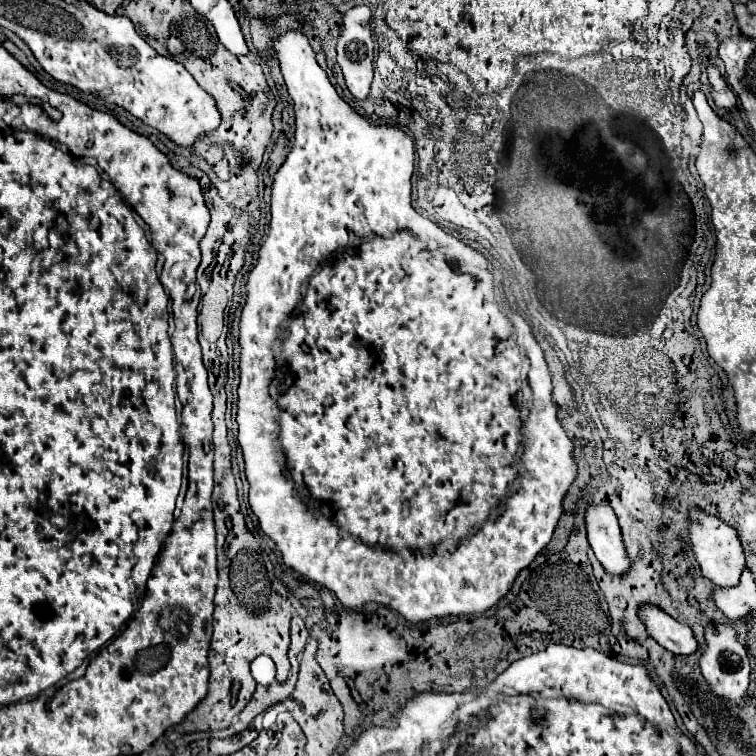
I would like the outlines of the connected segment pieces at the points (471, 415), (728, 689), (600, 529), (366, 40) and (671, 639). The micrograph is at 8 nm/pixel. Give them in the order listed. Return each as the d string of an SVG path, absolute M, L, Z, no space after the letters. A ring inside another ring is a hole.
M286 30L286 32L276 34L272 38L272 50L276 52L284 82L294 100L296 140L294 140L294 148L290 150L286 162L280 166L280 170L274 176L270 230L268 230L266 242L262 244L262 254L260 254L254 270L248 276L248 298L242 308L242 318L240 318L242 356L240 356L240 386L238 386L236 422L238 422L238 444L244 452L246 478L250 482L250 508L256 514L262 532L276 542L278 550L282 552L284 564L290 566L292 570L296 570L298 574L302 574L306 580L322 584L328 590L332 590L338 596L338 600L350 610L356 610L364 602L372 600L372 602L384 604L384 606L400 612L408 622L426 622L430 618L444 618L444 616L482 614L488 608L492 608L510 590L516 574L522 568L526 568L534 560L534 556L550 542L554 528L558 524L558 518L562 516L562 500L564 500L570 484L576 478L576 464L572 458L572 442L556 418L556 404L552 402L552 376L543 350L533 337L530 324L522 315L516 313L510 305L502 305L502 298L496 290L496 274L498 272L494 270L494 266L482 254L474 252L468 244L462 244L454 236L448 236L442 228L438 228L434 222L426 220L424 216L416 214L416 210L412 208L412 204L410 204L410 178L414 172L412 140L400 128L372 126L366 118L356 114L338 96L336 88L330 84L326 72L316 62L316 54L314 54L308 38L302 32ZM308 274L310 274L308 292L306 292L304 300L300 302L302 284L304 284L304 278L308 278ZM296 302L300 302L300 304L294 310L294 320L288 320L288 324L286 324L286 332L282 338L282 356L278 360L278 364L284 366L284 374L278 374L278 380L280 380L278 382L278 406L280 408L278 408L268 392L268 388L274 380L274 368L276 368L272 344L274 344L274 340L278 340L282 336L282 322L288 318L288 314L292 312L292 306L296 306ZM280 442L284 446L288 470L290 470L290 476L296 482L296 486L304 488L304 494L308 498L312 498L312 502L316 506L328 504L332 510L334 522L328 517L316 516L315 510L300 497L294 482L284 478L284 454L280 454ZM452 480L458 480L458 488L460 488L458 498L454 498L454 492L448 492L448 488L444 488L444 484L452 482ZM506 494L507 496L510 494L508 502L504 502L504 506L496 512L496 516L488 518L492 506L496 508ZM476 526L480 526L480 530L476 534L472 534L472 538L464 538L464 536L470 536L470 530L474 530ZM448 538L454 538L454 540L464 538L464 542L460 542L460 546L456 546L454 552L446 552L446 554L408 554L408 550L402 550L402 548L410 548L410 550L430 548L432 550Z
M716 620L710 622L704 628L704 642L706 644L704 644L702 656L700 656L700 670L702 670L702 676L706 678L706 682L710 684L710 690L714 694L718 694L720 698L744 704L746 688L750 682L750 662L748 662L746 648L736 638L734 626L726 624L726 622L716 622Z
M586 506L586 534L596 558L610 574L624 574L630 568L630 560L626 556L624 542L620 536L620 526L610 506Z
M356 6L344 16L344 30L338 38L338 66L354 98L366 100L372 82L372 34L370 8Z
M644 604L638 610L640 620L644 622L648 634L666 650L670 650L672 654L680 654L680 656L688 656L692 652L698 650L698 642L692 634L692 630L674 620L670 614L666 614L664 610L660 610L658 606L652 604Z

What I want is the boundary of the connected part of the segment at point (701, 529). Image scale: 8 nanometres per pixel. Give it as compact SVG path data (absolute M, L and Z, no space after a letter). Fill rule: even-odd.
M688 508L688 538L694 550L694 556L700 564L700 570L706 578L710 578L716 586L736 586L740 580L744 564L744 552L742 544L736 536L736 530L728 524L724 524L720 518L704 512L702 508Z

